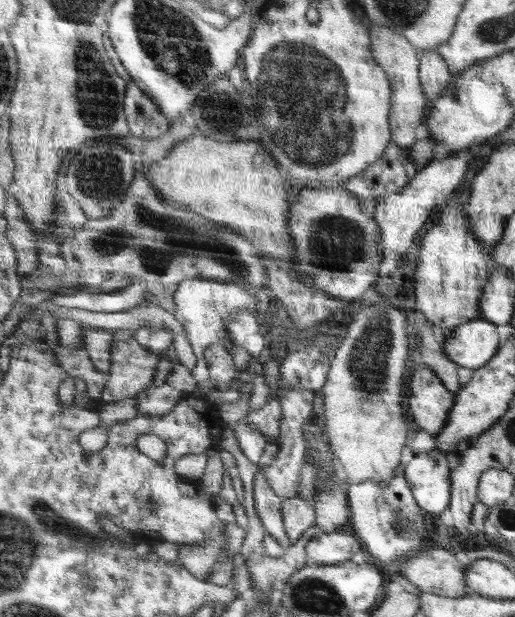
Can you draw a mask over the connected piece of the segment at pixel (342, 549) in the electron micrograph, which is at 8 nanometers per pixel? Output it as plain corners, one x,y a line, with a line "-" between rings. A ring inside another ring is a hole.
342,531
323,533
313,537
305,546
306,566
331,566
348,559
360,551
358,541

